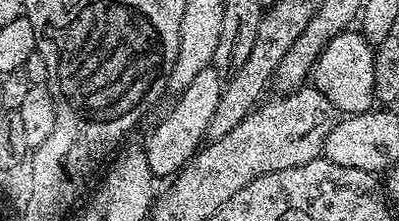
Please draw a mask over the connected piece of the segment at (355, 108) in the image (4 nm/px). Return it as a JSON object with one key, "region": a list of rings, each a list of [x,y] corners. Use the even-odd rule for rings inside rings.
{"region":[[[359,30],[337,33],[315,60],[309,80],[317,90],[321,90],[321,94],[325,94],[325,98],[329,98],[329,102],[333,102],[336,113],[372,111],[375,94],[375,50],[371,41]]]}

